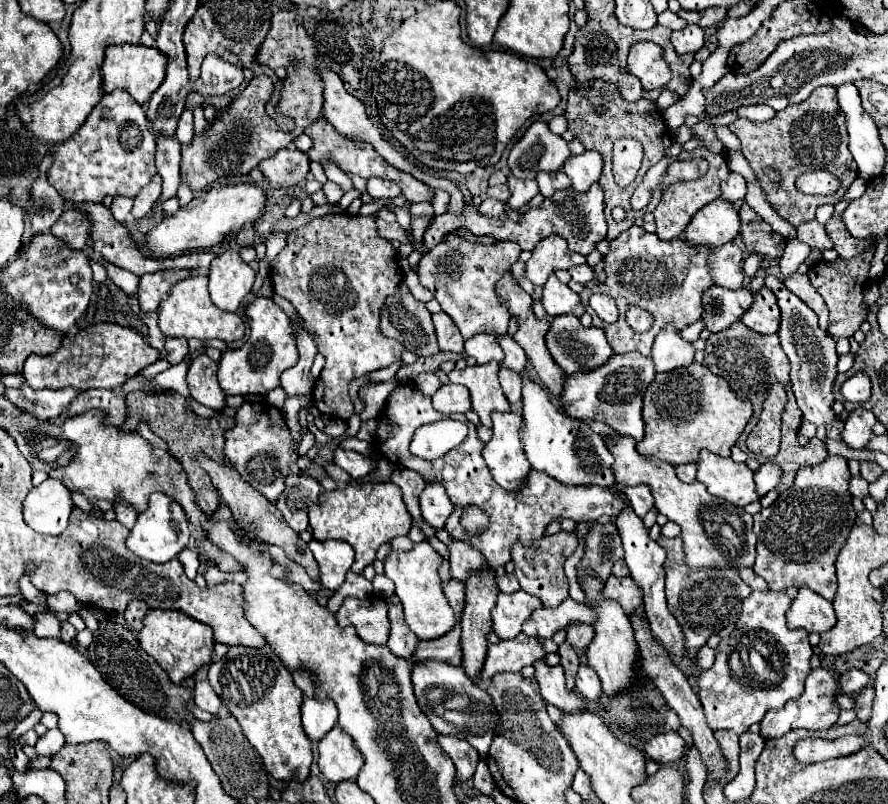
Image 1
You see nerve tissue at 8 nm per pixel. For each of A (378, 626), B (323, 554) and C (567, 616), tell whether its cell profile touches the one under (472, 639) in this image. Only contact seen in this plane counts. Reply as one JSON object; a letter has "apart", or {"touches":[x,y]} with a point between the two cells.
{"A":"apart","B":"apart","C":"apart"}

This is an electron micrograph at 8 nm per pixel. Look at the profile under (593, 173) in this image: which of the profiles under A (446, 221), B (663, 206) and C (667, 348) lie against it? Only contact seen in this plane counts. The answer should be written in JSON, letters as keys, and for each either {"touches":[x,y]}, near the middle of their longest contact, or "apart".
{"A":{"touches":[582,191]},"B":"apart","C":"apart"}

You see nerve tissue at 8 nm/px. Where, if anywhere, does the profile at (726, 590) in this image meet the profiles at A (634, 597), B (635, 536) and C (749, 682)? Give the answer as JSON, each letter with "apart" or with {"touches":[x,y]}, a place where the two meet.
{"A":"apart","B":{"touches":[666,599]},"C":{"touches":[741,606]}}

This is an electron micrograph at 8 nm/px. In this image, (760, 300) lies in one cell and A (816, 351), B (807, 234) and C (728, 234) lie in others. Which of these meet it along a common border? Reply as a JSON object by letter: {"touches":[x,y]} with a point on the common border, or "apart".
{"A":{"touches":[777,305]},"B":"apart","C":"apart"}

